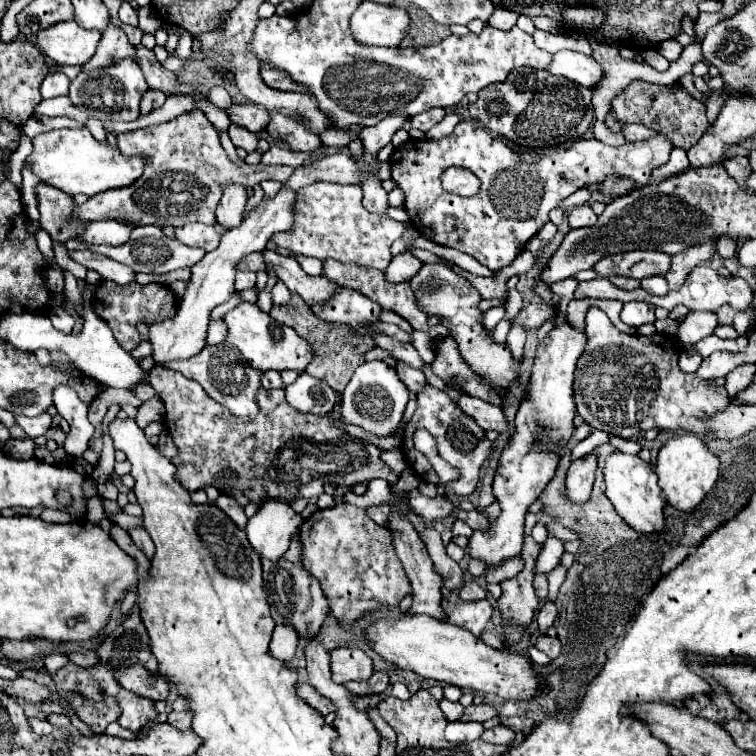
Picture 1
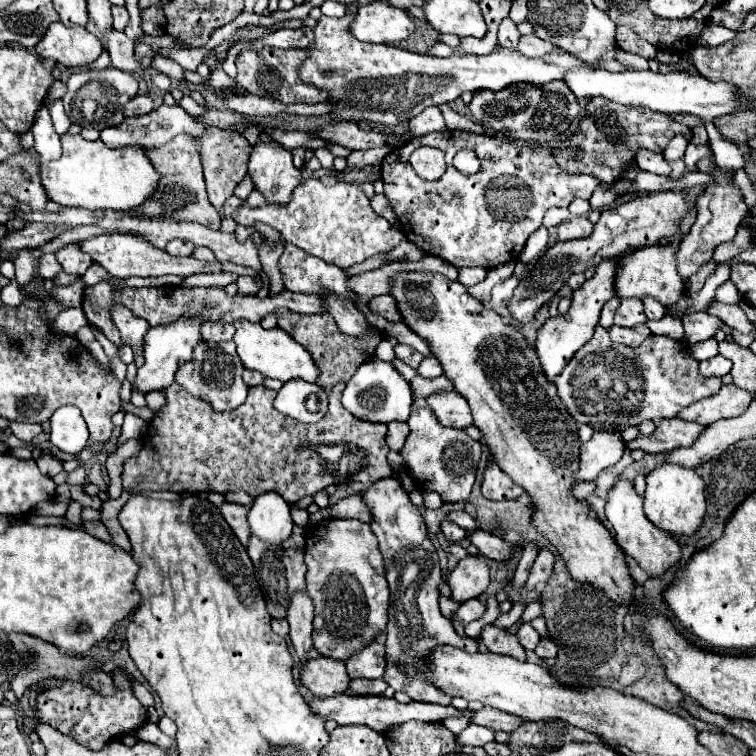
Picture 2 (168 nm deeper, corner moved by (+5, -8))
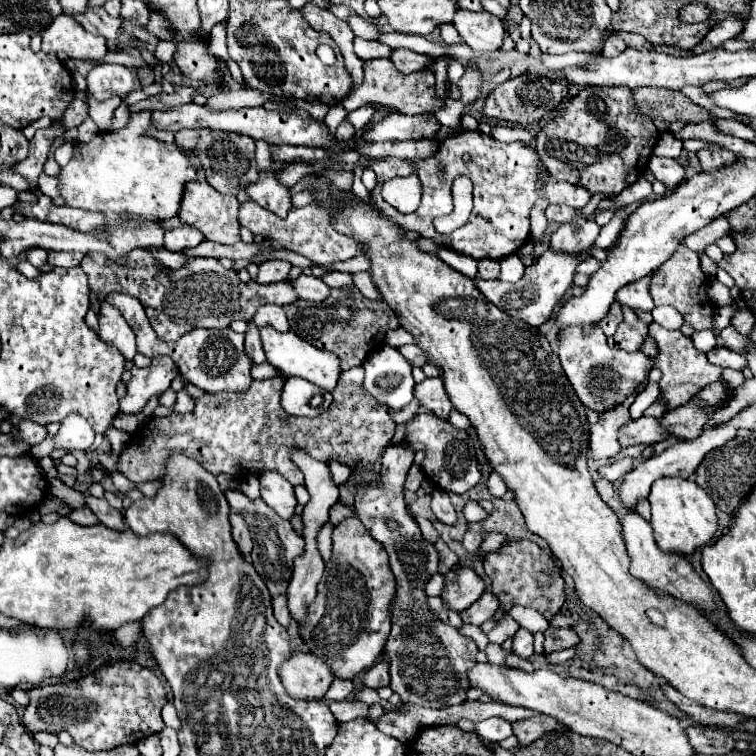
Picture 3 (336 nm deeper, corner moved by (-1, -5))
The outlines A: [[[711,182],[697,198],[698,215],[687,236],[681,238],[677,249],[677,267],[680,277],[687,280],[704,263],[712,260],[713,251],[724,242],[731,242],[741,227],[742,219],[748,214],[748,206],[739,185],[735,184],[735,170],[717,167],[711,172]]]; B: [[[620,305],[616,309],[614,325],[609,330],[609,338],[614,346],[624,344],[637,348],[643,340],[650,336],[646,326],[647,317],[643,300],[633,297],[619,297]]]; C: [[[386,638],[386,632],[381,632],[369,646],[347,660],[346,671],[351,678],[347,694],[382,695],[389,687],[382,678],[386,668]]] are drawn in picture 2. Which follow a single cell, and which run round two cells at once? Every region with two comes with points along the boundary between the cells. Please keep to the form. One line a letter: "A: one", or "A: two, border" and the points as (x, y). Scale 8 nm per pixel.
A: one
B: two, border (644, 323), (636, 323), (633, 326), (615, 325)
C: two, border (381, 678), (357, 677), (351, 679)

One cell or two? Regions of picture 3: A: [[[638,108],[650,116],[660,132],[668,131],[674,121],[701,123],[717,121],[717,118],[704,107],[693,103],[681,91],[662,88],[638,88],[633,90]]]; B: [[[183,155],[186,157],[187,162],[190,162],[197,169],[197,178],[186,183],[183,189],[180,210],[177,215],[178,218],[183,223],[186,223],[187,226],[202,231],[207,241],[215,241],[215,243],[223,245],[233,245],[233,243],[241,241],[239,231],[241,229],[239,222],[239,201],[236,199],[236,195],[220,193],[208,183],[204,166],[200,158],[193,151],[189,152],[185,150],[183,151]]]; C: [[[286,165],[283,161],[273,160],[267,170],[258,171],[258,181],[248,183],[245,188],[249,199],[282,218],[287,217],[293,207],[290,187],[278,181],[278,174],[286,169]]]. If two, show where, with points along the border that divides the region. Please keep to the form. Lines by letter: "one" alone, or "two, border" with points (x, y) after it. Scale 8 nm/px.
A: one
B: one
C: one

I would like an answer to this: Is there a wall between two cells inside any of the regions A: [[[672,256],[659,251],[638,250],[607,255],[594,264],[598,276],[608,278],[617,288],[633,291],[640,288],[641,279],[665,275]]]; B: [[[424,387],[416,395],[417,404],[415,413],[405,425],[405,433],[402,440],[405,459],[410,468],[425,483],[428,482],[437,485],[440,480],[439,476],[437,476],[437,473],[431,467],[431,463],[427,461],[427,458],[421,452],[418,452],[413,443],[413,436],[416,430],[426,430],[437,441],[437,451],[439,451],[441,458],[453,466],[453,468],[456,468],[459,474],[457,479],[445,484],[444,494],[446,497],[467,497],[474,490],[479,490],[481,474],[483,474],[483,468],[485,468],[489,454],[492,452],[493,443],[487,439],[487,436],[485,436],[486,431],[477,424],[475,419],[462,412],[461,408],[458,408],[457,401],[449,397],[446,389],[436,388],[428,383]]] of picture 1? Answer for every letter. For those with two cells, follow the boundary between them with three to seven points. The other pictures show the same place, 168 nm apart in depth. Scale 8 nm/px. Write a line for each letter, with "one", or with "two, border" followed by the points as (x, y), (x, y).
A: two, border (608, 278), (611, 275), (620, 274), (640, 280)
B: one

